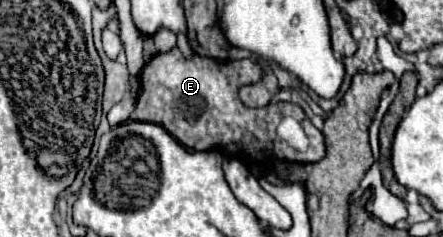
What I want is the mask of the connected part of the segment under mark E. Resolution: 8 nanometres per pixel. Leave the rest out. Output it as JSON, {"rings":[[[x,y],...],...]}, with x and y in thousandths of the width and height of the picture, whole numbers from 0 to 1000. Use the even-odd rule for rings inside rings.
{"rings":[[[391,203],[381,219],[345,236],[327,270],[318,304],[323,388],[309,422],[296,506],[350,515],[368,532],[395,591],[404,591],[427,633],[494,624],[508,658],[540,667],[549,684],[598,675],[612,650],[652,684],[720,684],[734,658],[729,565],[702,523],[675,439],[625,430],[594,456],[558,456],[540,422],[544,363],[580,354],[589,338],[594,287],[562,245],[521,262],[499,262],[445,228],[418,245],[404,203]],[[643,489],[661,489],[679,515],[698,582],[698,624],[688,641],[666,633],[639,582],[630,582],[625,532]]]}

